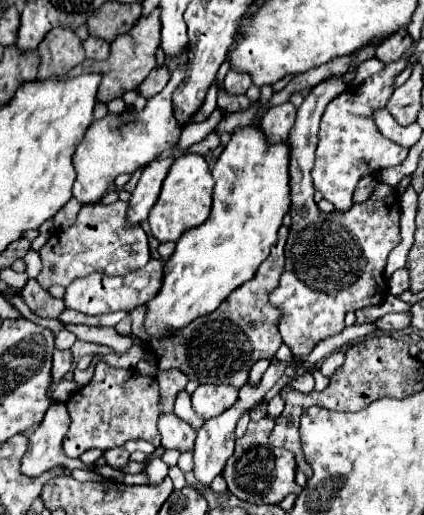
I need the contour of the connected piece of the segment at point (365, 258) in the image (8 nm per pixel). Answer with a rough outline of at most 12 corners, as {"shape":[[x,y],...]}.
{"shape":[[331,76],[289,134],[291,228],[271,300],[301,360],[381,304],[401,242],[395,188],[347,212],[313,200]]}

